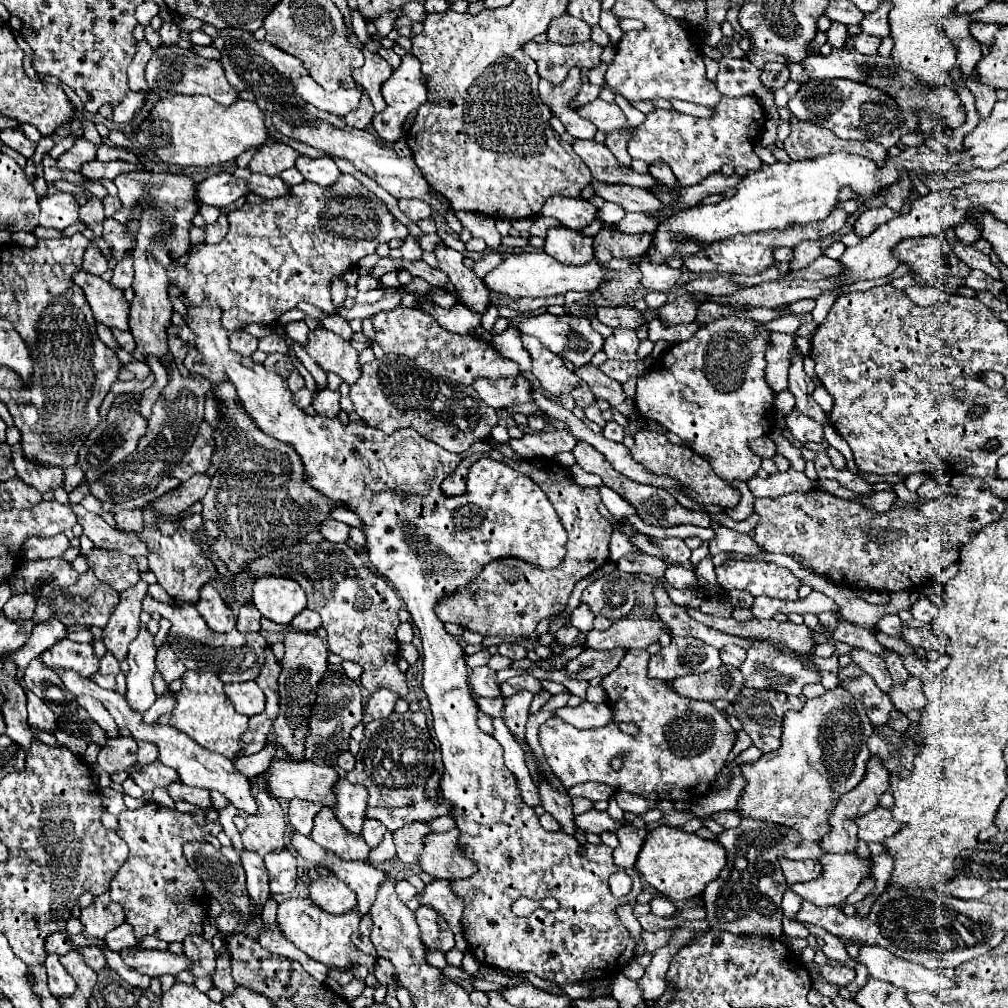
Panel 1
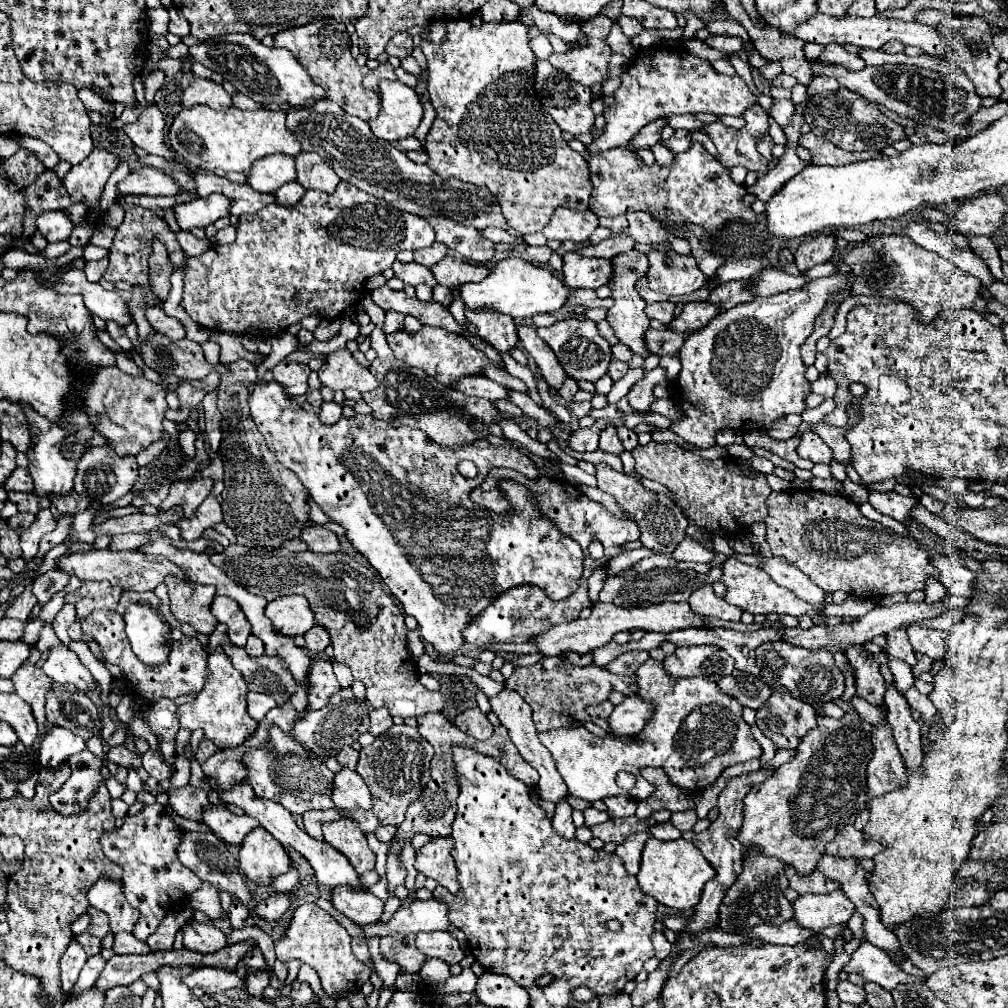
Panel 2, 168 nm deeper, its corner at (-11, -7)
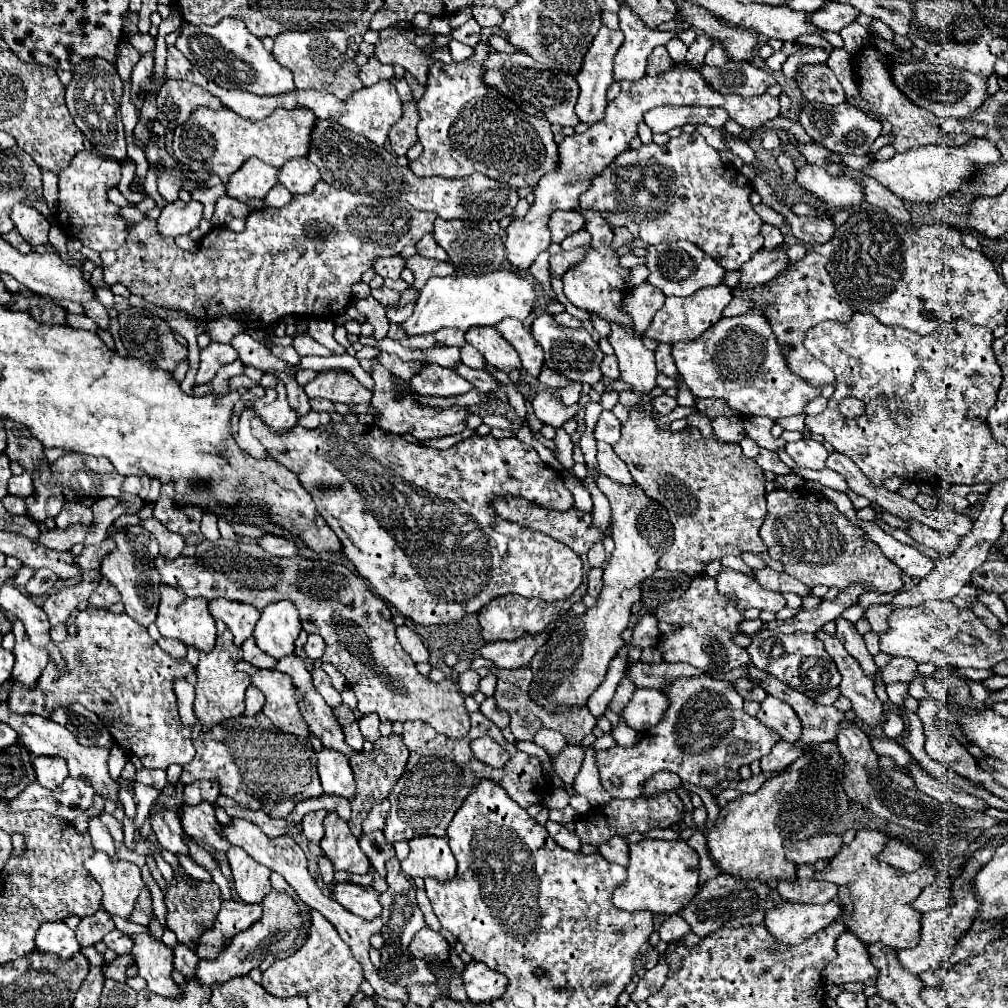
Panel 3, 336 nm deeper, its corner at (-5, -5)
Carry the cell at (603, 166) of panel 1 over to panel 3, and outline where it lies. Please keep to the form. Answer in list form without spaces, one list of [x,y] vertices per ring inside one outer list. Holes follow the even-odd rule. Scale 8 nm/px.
[[[694,132],[670,138],[670,144],[666,146],[642,144],[638,150],[624,150],[614,158],[614,162],[606,170],[592,178],[590,188],[580,198],[580,208],[598,210],[610,226],[626,226],[634,236],[642,238],[646,244],[688,240],[730,272],[738,270],[744,262],[748,262],[752,254],[758,252],[764,244],[764,238],[760,236],[760,228],[764,222],[752,210],[750,192],[750,180],[740,174],[738,168],[724,164],[718,152],[706,144],[704,136],[700,132]]]

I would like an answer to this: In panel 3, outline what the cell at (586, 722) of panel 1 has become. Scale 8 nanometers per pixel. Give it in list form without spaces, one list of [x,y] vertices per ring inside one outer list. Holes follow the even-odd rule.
[[[634,690],[628,706],[622,710],[622,720],[636,732],[648,730],[650,726],[658,724],[664,710],[668,706],[668,698],[660,690]]]

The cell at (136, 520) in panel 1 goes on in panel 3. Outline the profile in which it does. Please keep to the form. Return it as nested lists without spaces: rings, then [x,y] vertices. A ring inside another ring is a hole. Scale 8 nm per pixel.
[[[106,538],[98,546],[86,546],[82,550],[82,554],[78,556],[78,564],[82,566],[82,570],[96,570],[96,568],[100,568],[102,558],[108,556],[114,548],[116,548],[116,542],[110,538]]]

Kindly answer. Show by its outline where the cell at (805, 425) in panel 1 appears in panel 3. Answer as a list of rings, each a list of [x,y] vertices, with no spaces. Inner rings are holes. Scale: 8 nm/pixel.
[[[798,440],[792,444],[786,444],[784,450],[788,456],[802,468],[812,468],[812,470],[822,470],[824,460],[828,458],[828,450],[824,448],[822,442],[816,440]]]

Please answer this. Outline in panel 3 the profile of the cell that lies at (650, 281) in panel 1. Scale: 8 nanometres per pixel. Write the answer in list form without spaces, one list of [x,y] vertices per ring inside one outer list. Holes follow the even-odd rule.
[[[680,240],[674,244],[648,246],[644,260],[646,260],[646,268],[650,270],[648,284],[662,290],[664,296],[684,296],[686,298],[700,288],[722,284],[722,276],[724,276],[722,266],[718,266],[714,260],[710,260],[708,254],[704,254],[702,250],[698,250],[698,246],[686,240]]]

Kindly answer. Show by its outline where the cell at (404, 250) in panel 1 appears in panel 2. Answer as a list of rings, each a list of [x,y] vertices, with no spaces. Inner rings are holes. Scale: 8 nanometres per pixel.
[[[434,242],[432,246],[428,248],[422,248],[422,250],[416,250],[414,252],[414,262],[426,266],[426,268],[432,268],[436,262],[440,262],[444,256],[448,254],[448,248],[440,242]]]

